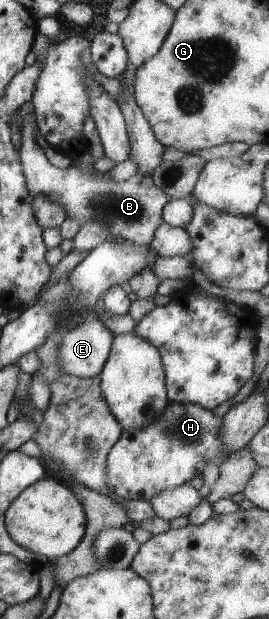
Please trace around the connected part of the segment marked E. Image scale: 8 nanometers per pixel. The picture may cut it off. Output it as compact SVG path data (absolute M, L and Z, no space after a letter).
M95 313L71 328L58 347L62 373L78 378L97 376L107 359L113 336Z

